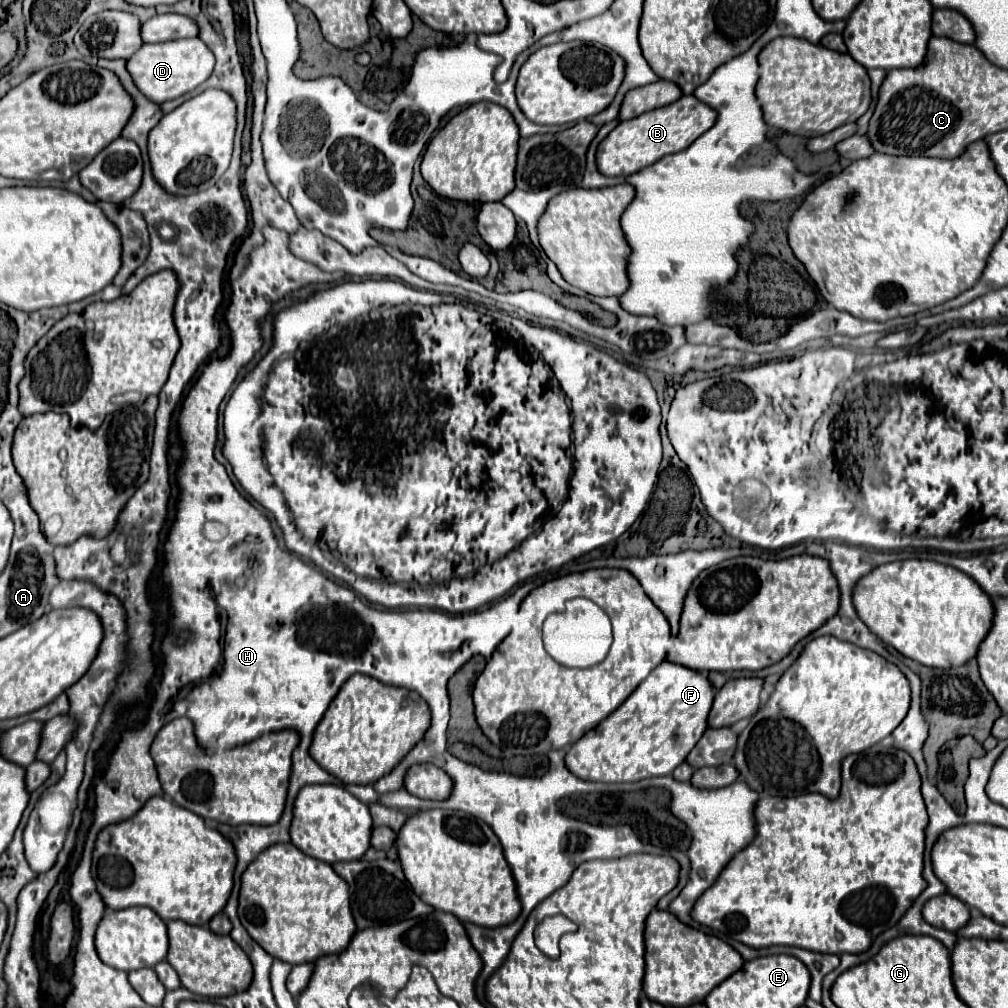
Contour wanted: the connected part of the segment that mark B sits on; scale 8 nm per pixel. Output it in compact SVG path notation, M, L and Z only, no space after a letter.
M681 96L677 102L645 112L633 120L619 122L617 128L599 144L597 166L605 176L631 176L667 154L675 154L691 146L717 120L717 112L701 104L695 96Z

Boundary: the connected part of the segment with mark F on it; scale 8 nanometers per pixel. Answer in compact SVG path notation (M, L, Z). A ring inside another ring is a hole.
M663 662L659 664L651 674L649 678L645 678L645 682L641 682L641 686L629 696L629 700L625 700L619 710L615 710L615 714L609 714L595 730L589 730L581 740L577 740L567 752L565 756L565 764L567 768L577 774L577 778L581 780L593 780L593 782L637 782L637 780L643 780L643 778L651 778L651 776L667 776L671 774L679 764L683 764L689 756L689 750L693 750L693 746L699 742L699 738L703 736L703 732L709 728L709 710L713 706L713 698L715 698L715 686L709 682L709 678L705 674L693 674L693 670L685 670L685 666L677 666L675 662Z

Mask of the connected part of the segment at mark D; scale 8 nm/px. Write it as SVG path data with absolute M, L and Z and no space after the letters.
M185 38L185 40L171 40L161 44L143 44L137 54L133 54L127 62L127 70L131 72L137 88L153 102L163 104L167 100L179 98L185 92L191 92L199 84L203 84L215 66L213 52L201 38Z

